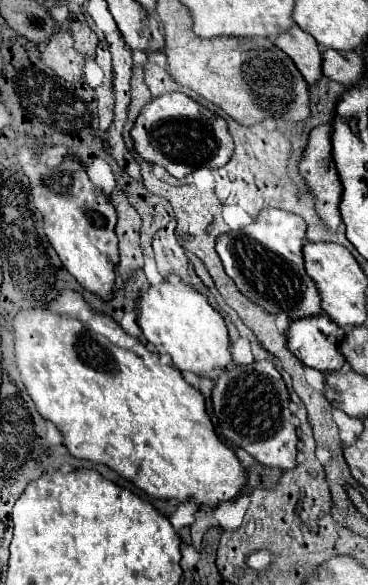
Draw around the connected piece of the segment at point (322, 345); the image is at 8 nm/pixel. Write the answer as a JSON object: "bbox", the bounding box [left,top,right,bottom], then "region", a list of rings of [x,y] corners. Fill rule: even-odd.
{"bbox":[287,315,345,373],"region":[[[327,315],[293,319],[289,321],[287,349],[307,367],[327,373],[345,367],[337,347],[343,335],[345,331],[329,321]]]}

